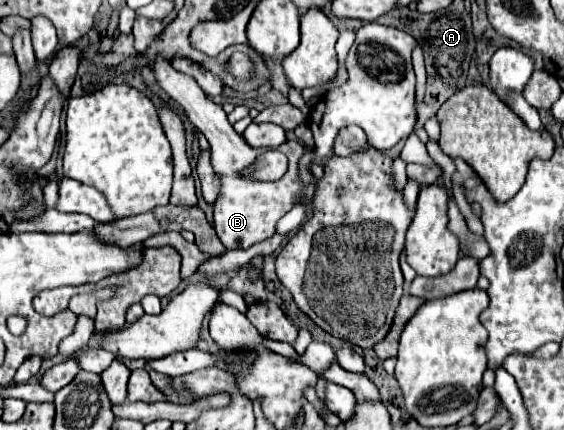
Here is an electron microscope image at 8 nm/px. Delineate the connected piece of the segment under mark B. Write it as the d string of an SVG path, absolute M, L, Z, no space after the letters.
M161 57L155 59L153 73L155 73L161 89L185 109L185 113L193 121L193 125L211 143L211 165L221 175L221 183L223 183L221 197L215 203L215 223L213 223L221 243L227 249L247 249L253 243L273 237L277 221L293 207L293 197L299 191L303 191L303 185L299 181L299 171L297 171L299 157L303 155L303 145L299 141L285 141L283 145L279 145L279 151L283 151L289 159L289 169L279 181L259 183L259 181L245 179L245 177L241 177L239 171L247 169L255 161L255 157L259 155L259 149L251 149L251 145L247 145L247 141L243 141L243 135L239 135L233 129L233 125L229 125L227 113L203 93L203 89L197 85L195 79L191 79L185 73L175 71L171 67L171 63Z

